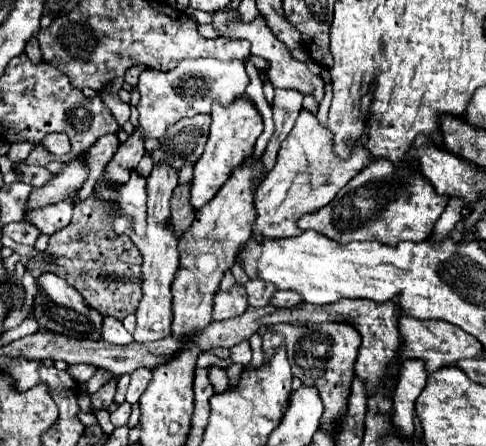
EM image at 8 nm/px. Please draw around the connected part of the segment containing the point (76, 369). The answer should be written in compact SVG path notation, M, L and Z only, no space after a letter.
M72 364L68 367L68 373L78 383L86 382L94 376L97 367L90 364Z

